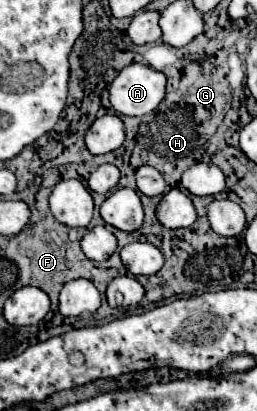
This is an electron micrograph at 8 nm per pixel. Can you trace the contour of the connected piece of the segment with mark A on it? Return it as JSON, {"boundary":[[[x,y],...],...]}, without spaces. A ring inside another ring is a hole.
{"boundary":[[[145,64],[125,66],[109,86],[109,100],[117,114],[145,116],[165,98],[167,76]]]}

